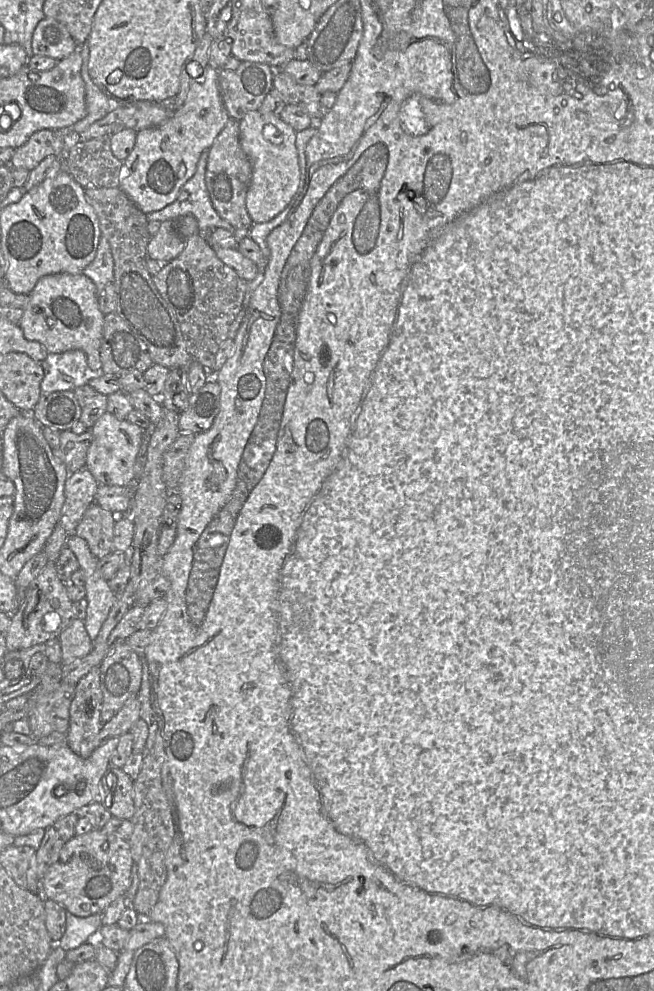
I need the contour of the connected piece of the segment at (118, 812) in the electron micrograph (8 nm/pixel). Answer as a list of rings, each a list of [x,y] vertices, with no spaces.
[[[111,766],[111,771],[102,777],[105,793],[103,805],[120,819],[131,819],[135,812],[133,780],[119,767]]]

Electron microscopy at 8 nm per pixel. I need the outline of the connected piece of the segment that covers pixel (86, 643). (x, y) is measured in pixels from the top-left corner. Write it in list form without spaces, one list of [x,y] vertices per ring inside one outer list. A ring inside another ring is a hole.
[[[74,619],[59,635],[58,640],[61,644],[61,664],[69,664],[84,657],[93,649],[93,641],[86,631],[84,621],[80,619]]]

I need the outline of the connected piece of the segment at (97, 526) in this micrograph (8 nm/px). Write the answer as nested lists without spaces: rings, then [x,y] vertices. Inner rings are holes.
[[[97,503],[91,505],[78,524],[75,534],[85,539],[98,559],[113,552],[114,525],[117,515]]]

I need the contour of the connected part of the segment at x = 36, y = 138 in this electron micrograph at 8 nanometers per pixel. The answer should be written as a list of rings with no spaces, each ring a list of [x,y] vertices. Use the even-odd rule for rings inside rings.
[[[42,129],[33,133],[24,145],[15,149],[10,166],[31,171],[49,155],[57,155],[62,160],[62,153],[62,134]]]

